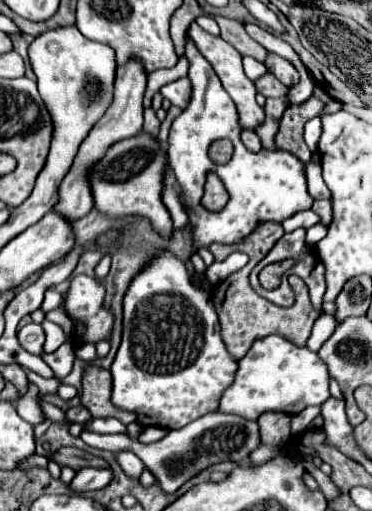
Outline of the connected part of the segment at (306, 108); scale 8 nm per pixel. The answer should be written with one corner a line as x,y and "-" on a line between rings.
311,98
301,106
289,106
283,114
279,130
275,136
275,144
279,149
291,152
303,163
312,158
312,152
304,141
304,126
307,121
321,114
321,102

